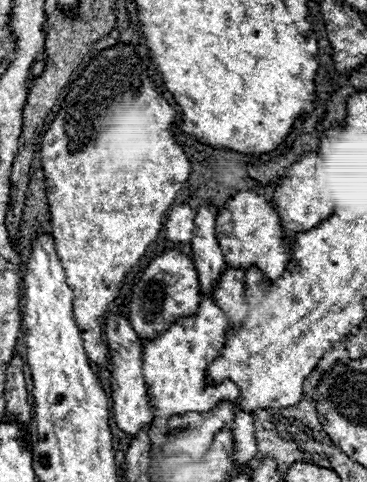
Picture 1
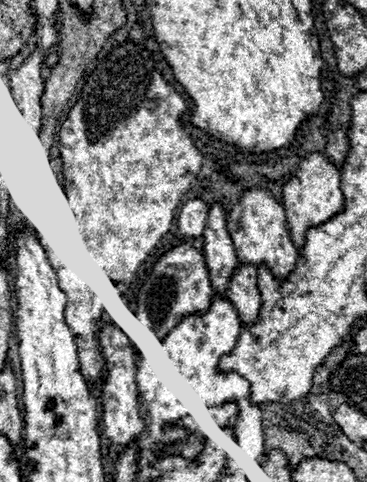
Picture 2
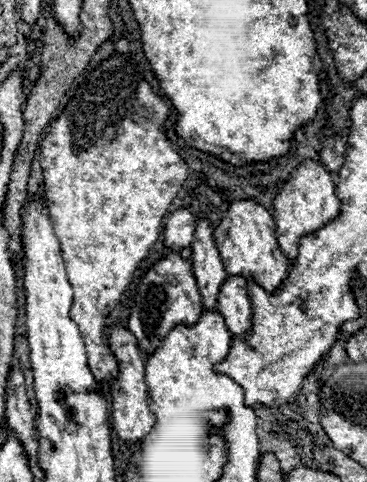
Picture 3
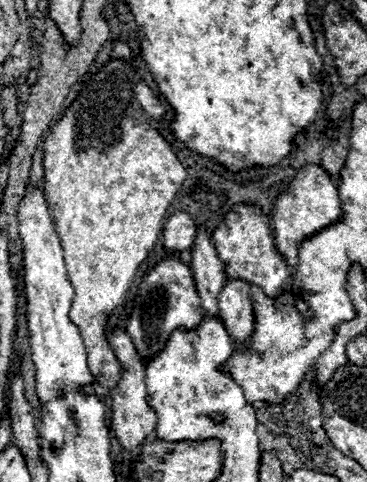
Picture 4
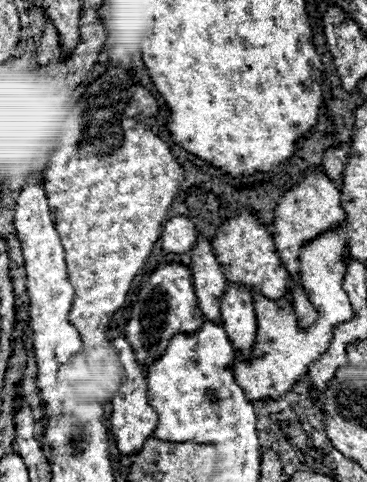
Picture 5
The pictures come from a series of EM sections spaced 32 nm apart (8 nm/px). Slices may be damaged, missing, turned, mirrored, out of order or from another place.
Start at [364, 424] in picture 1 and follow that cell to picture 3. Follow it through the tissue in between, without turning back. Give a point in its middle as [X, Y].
[365, 412]

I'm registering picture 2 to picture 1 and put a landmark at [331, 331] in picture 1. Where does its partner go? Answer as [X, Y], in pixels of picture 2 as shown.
[340, 325]

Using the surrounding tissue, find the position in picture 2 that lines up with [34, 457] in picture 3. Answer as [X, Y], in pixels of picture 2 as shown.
[23, 465]

